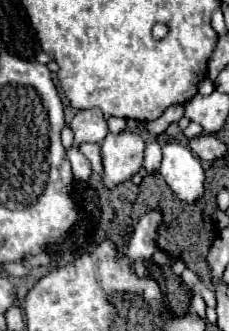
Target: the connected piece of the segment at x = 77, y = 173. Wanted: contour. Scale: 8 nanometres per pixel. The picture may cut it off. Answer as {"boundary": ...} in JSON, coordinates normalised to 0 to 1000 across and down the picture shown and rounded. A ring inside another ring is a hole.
{"boundary":[[[306,444],[288,456],[297,468],[297,486],[314,498],[314,523],[332,541],[358,541],[358,547],[384,547],[393,529],[402,529],[402,511],[393,511],[393,486],[376,486],[376,474],[358,474],[349,450],[341,444]]]}

